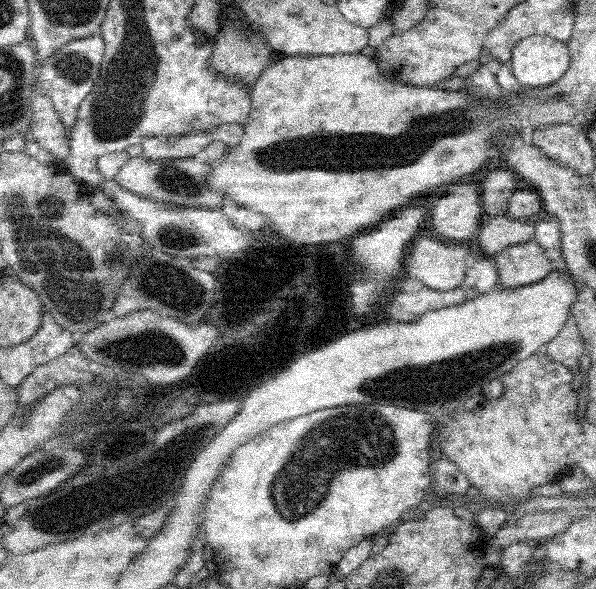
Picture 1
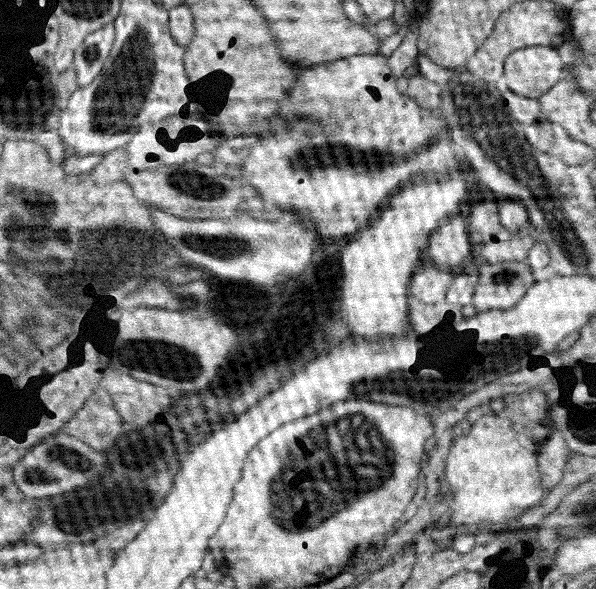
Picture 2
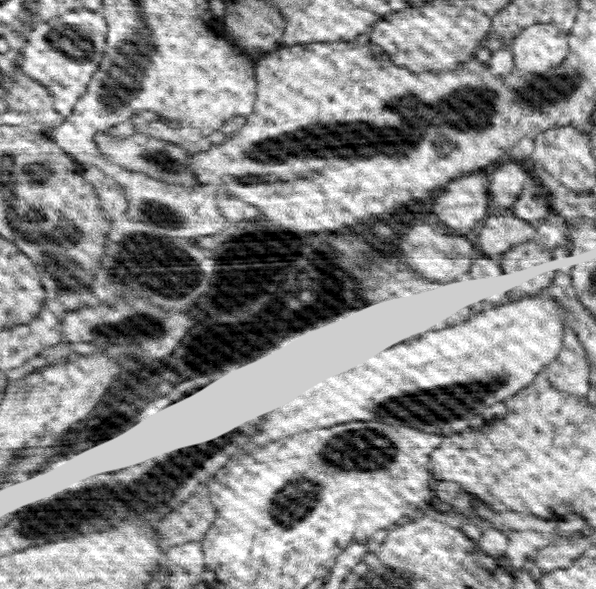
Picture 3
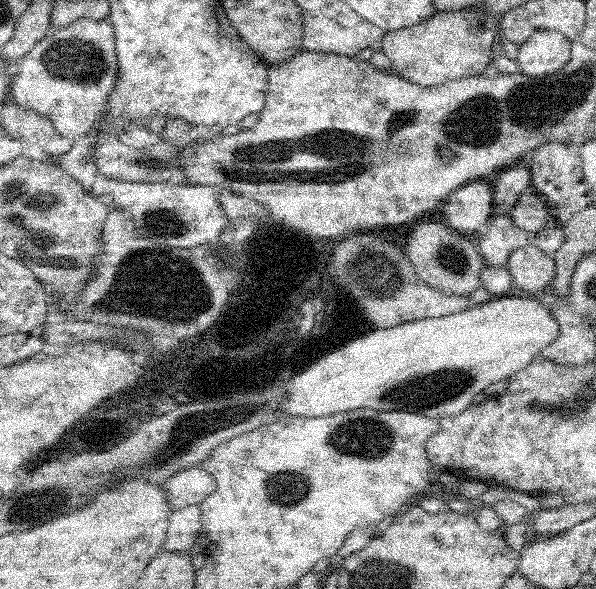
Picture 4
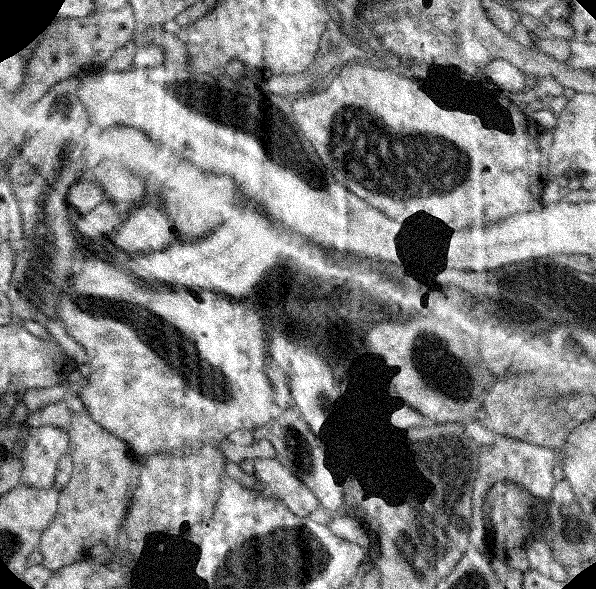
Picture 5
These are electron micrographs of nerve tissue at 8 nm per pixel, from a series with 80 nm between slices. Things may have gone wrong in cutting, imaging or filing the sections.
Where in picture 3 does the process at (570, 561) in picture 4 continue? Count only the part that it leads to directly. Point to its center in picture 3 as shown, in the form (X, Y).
(580, 586)

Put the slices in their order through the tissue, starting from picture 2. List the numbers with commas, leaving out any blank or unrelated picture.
2, 5, 1, 3, 4

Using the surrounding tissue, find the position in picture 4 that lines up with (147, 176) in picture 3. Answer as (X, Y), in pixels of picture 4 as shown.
(159, 186)

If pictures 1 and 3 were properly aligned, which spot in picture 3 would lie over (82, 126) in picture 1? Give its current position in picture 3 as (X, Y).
(80, 100)

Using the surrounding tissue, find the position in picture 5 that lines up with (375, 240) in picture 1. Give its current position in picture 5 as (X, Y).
(215, 273)

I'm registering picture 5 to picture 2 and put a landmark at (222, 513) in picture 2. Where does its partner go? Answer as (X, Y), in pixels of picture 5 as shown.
(502, 214)

